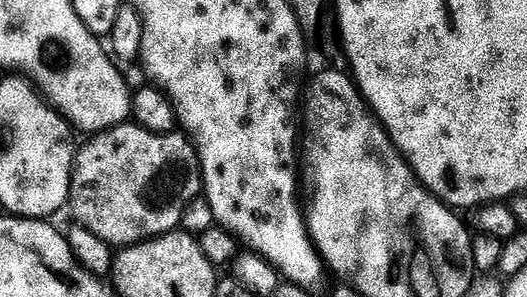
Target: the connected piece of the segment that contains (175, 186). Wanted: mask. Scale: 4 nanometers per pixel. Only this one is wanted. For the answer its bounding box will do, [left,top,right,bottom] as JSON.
[68,124,203,248]

